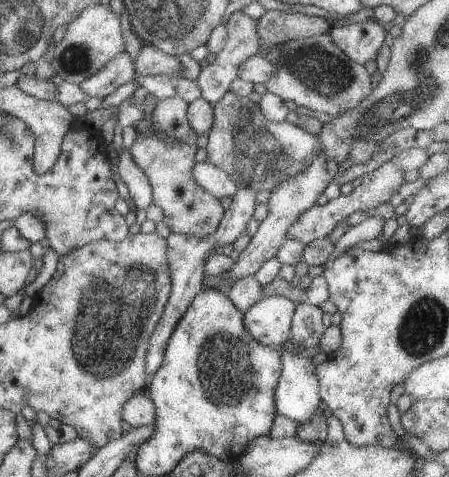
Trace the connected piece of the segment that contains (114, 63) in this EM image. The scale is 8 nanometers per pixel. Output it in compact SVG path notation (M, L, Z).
M123 51L110 58L95 74L83 79L78 86L87 97L102 98L134 77L132 60Z

